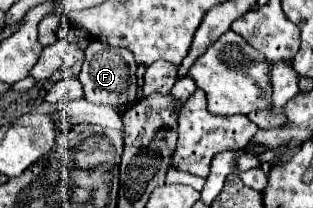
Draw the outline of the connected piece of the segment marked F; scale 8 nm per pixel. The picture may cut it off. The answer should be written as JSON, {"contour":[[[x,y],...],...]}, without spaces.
{"contour":[[[93,40],[85,48],[85,60],[79,74],[79,82],[85,90],[85,100],[91,104],[107,104],[107,106],[119,106],[129,108],[137,100],[137,64],[129,50],[115,48],[105,42]]]}

